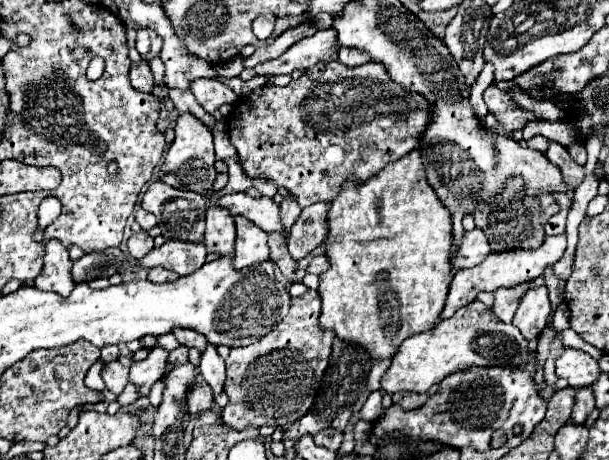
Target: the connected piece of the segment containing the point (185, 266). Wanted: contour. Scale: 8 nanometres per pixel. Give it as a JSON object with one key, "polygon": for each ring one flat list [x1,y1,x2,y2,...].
{"polygon":[[166,240,164,246,154,248,150,254,146,254,138,266,144,268,168,268,180,276,192,274,194,270,202,268,206,262,206,248,202,244,186,244,186,242,174,242]]}

